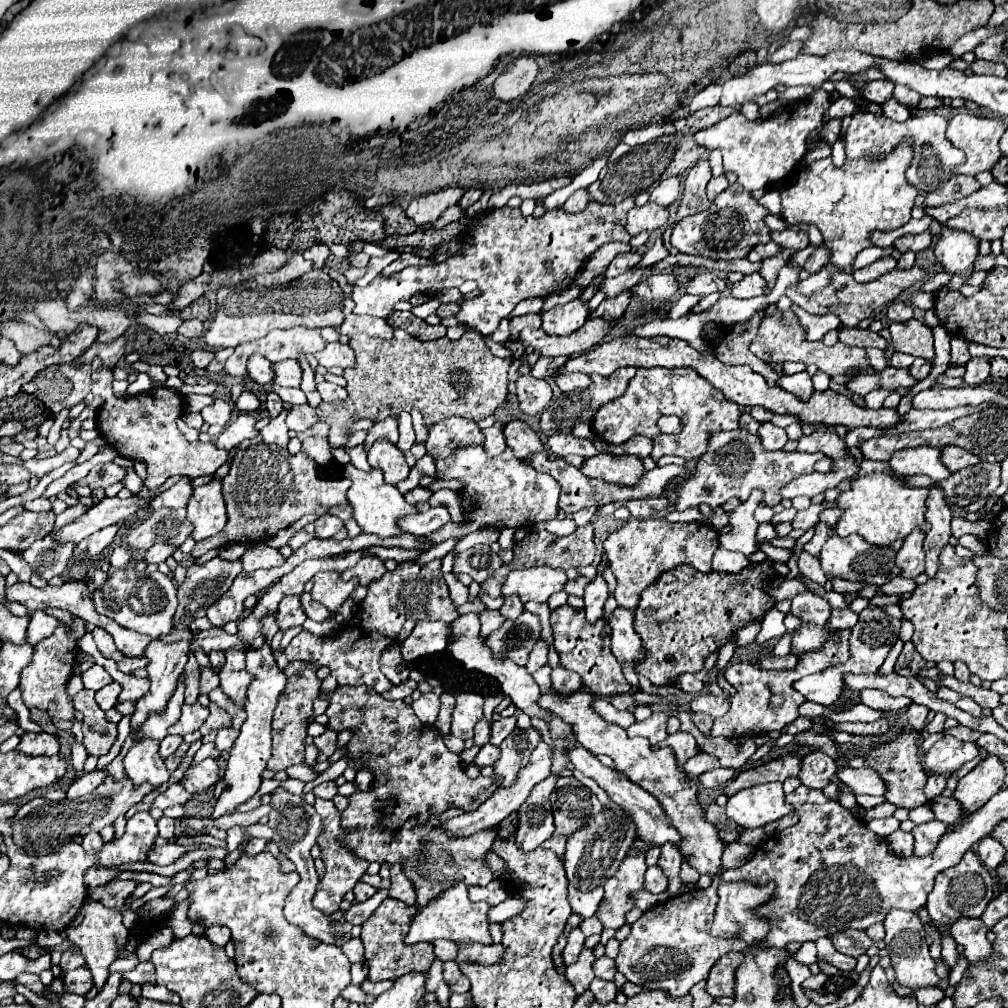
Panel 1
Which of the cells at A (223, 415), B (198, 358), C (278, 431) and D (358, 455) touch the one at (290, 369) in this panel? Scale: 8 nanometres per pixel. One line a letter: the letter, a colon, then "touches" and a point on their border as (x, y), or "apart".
A: apart
B: apart
C: apart
D: apart

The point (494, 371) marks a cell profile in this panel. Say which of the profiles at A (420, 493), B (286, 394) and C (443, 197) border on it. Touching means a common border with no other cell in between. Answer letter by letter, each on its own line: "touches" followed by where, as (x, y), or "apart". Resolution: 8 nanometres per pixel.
A: apart
B: touches (300, 404)
C: apart

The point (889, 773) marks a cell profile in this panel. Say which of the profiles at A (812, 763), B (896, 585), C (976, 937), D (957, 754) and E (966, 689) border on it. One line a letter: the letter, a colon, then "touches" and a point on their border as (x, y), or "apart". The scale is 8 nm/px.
A: apart
B: apart
C: apart
D: touches (924, 767)
E: apart

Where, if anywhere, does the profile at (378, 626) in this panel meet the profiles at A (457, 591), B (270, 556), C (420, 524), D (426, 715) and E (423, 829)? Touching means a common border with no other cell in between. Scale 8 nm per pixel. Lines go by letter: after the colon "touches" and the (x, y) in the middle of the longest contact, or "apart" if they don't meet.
A: touches (449, 592)
B: apart
C: apart
D: apart
E: touches (362, 685)

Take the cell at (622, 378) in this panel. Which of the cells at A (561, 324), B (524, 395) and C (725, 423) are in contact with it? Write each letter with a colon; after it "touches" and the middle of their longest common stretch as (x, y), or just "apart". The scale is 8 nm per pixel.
A: apart
B: touches (547, 404)
C: touches (615, 398)

